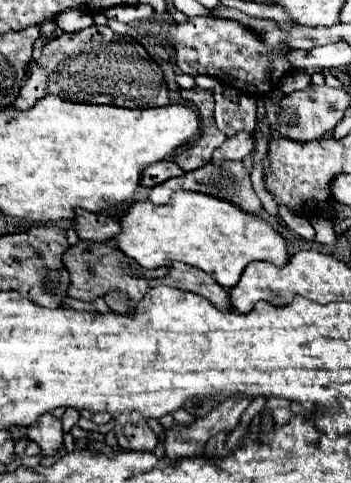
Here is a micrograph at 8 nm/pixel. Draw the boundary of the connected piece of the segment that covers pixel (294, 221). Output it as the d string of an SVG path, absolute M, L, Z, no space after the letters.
M278 205L278 211L280 211L280 217L284 219L284 223L286 223L294 233L298 233L300 237L304 237L304 239L308 239L308 241L312 241L312 239L316 237L316 231L314 231L314 227L308 223L306 217L296 215L296 213L290 211L286 205Z

